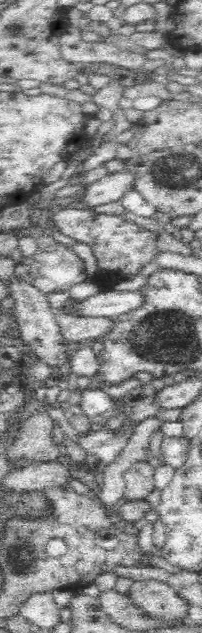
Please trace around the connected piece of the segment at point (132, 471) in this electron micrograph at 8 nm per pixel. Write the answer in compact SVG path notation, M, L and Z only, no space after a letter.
M141 460L133 463L125 472L125 492L124 500L144 500L153 490L155 467L148 462Z

